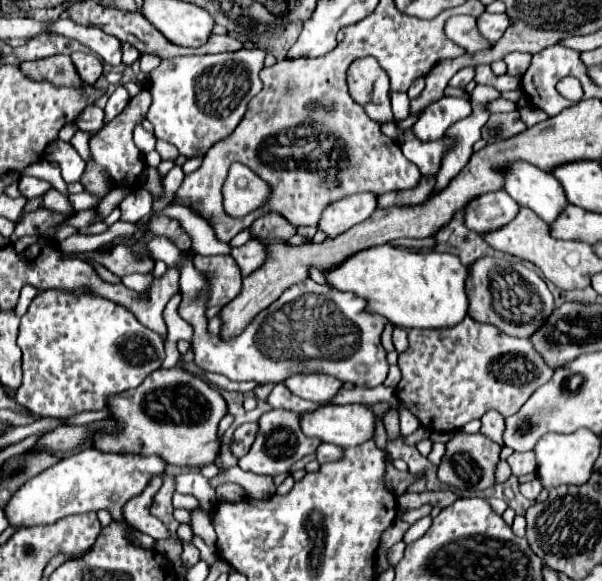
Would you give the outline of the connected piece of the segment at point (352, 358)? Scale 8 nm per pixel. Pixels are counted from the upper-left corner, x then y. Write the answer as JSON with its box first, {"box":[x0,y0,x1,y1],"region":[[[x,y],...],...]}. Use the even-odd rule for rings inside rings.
{"box":[147,236,389,388],"region":[[[163,236],[153,238],[147,244],[153,258],[163,260],[169,266],[179,266],[181,270],[181,292],[183,302],[179,314],[193,326],[193,350],[195,364],[203,370],[217,372],[229,380],[263,380],[263,382],[283,382],[293,374],[323,372],[335,376],[343,382],[351,382],[361,388],[375,388],[385,382],[389,364],[385,360],[385,348],[381,346],[381,332],[387,320],[379,314],[365,312],[365,300],[353,296],[351,292],[339,292],[327,284],[317,284],[313,280],[303,280],[291,286],[275,304],[259,312],[259,316],[247,326],[247,330],[223,342],[219,336],[207,334],[205,320],[205,300],[199,298],[207,292],[207,280],[195,270],[193,260],[183,258],[181,250]],[[317,308],[345,308],[345,316],[319,316]]]}

